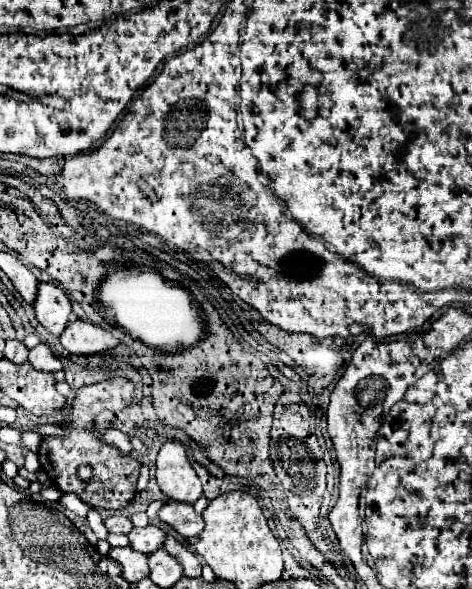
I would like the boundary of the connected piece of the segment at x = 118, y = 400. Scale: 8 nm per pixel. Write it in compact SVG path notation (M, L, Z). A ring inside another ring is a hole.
M114 377L108 381L100 381L94 385L86 385L78 389L74 401L72 401L72 413L64 421L64 437L42 437L38 457L42 469L48 473L48 477L54 481L54 485L62 493L76 493L84 503L88 503L94 509L122 509L126 507L134 495L136 495L136 481L140 473L140 461L122 455L116 447L104 443L100 435L94 431L94 421L98 411L102 409L124 409L134 401L134 383L126 377ZM90 465L92 467L92 479L80 481L78 467Z

